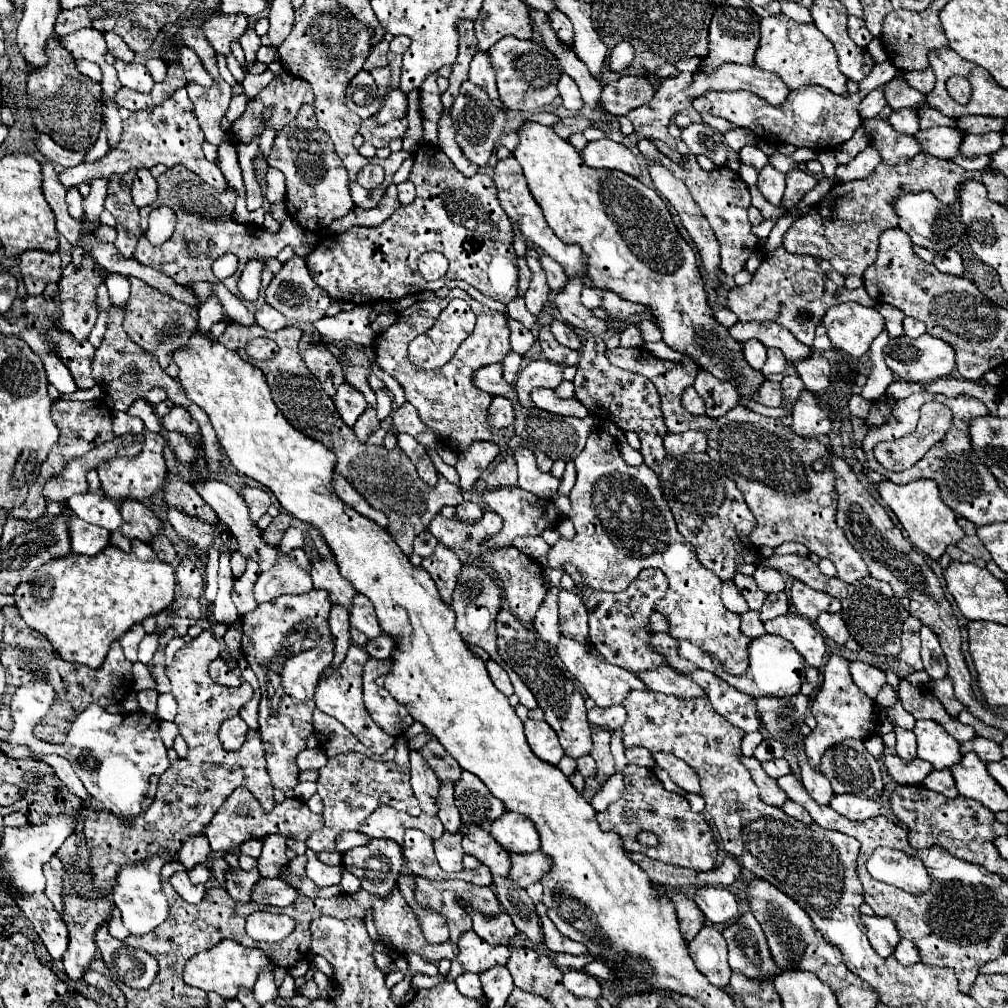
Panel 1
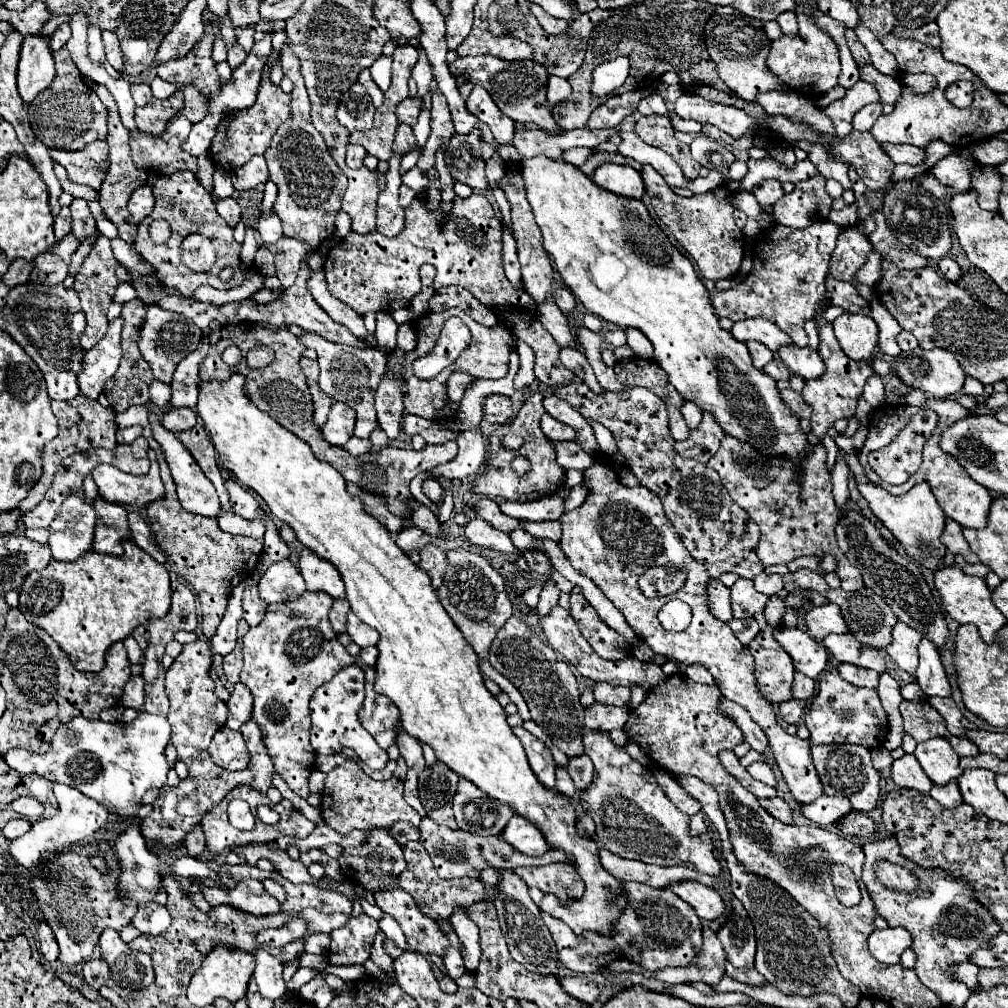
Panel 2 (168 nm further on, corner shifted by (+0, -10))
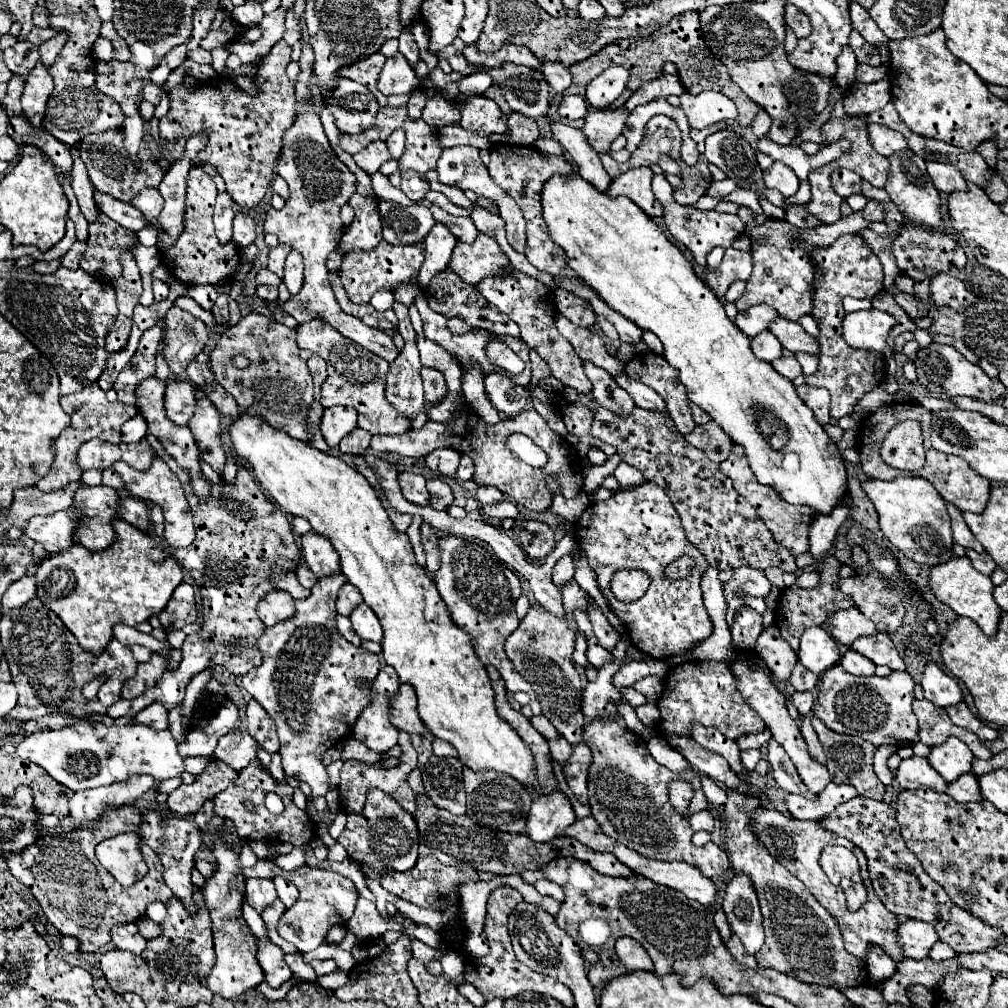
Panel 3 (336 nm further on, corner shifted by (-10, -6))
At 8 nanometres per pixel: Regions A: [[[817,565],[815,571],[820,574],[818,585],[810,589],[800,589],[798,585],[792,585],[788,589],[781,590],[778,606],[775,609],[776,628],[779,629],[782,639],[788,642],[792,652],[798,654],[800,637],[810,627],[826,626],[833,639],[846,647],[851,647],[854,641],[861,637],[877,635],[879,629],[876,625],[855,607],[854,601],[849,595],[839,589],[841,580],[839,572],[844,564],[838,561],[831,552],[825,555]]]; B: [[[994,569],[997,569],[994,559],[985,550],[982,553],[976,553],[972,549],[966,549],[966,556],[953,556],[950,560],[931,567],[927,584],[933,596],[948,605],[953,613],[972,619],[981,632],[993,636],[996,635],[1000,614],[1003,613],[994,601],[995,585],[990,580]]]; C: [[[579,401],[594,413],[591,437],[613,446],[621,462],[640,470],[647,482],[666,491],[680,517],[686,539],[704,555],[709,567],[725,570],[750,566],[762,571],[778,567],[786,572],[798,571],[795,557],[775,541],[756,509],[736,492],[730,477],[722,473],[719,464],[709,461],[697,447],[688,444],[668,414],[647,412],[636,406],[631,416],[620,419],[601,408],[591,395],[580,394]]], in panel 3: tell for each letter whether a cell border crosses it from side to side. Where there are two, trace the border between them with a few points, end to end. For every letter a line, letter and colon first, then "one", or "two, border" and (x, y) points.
A: two, border (854, 606), (835, 612), (826, 621), (826, 625)
B: two, border (966, 555), (970, 563), (977, 570), (989, 576)
C: one

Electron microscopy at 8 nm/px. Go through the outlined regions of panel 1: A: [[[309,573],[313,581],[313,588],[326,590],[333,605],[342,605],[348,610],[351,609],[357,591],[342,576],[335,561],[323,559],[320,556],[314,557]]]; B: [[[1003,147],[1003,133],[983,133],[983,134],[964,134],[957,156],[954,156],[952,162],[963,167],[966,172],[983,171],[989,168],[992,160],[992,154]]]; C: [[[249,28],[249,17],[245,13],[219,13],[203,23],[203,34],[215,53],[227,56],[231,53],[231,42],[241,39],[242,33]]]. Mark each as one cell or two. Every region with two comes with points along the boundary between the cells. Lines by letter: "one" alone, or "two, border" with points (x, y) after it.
A: one
B: two, border (958, 154), (963, 157), (973, 157), (981, 153), (987, 153), (990, 156)
C: one

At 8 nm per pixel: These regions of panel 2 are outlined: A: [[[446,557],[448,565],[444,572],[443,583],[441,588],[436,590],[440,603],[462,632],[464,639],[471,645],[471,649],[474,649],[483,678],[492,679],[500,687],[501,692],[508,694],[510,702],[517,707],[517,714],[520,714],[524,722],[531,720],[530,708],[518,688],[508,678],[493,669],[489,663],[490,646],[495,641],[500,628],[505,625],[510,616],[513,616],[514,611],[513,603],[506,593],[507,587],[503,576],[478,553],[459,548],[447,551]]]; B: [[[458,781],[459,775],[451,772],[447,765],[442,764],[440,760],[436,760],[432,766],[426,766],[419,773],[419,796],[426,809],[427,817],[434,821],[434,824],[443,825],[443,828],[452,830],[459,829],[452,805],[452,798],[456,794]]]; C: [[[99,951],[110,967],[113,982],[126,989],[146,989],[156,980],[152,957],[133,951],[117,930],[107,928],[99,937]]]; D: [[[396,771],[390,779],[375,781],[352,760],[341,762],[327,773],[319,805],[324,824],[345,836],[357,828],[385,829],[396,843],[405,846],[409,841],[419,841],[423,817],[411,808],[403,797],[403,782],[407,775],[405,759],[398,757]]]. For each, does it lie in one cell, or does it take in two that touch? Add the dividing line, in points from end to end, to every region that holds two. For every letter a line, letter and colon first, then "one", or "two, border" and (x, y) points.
A: one
B: one
C: one
D: two, border (418, 827), (406, 821), (398, 820), (387, 828)

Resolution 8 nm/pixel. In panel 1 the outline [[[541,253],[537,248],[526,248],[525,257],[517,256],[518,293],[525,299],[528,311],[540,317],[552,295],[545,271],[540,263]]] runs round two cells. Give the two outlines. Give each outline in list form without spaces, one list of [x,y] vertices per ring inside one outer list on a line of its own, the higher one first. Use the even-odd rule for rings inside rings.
[[[526,248],[525,259],[531,271],[531,281],[523,298],[528,311],[537,317],[540,317],[540,311],[544,313],[544,308],[551,299],[548,295],[552,295],[545,271],[540,263],[540,256],[541,253],[537,248]]]
[[[517,256],[518,269],[518,293],[519,296],[524,296],[528,290],[531,281],[531,271],[528,267],[525,257]]]

